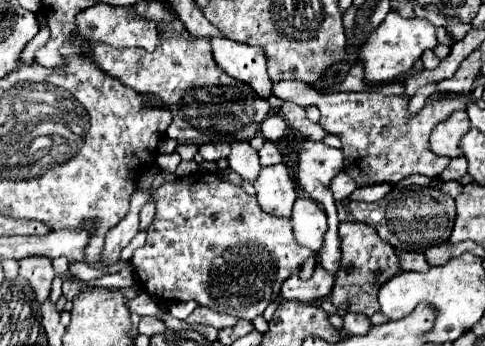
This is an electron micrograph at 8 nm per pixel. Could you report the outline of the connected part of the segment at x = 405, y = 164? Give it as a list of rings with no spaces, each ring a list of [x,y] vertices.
[[[280,81],[274,83],[272,95],[282,101],[294,101],[298,105],[316,105],[322,113],[320,125],[342,139],[344,171],[360,185],[398,183],[412,173],[438,177],[450,163],[448,157],[434,155],[428,147],[430,131],[436,123],[448,119],[454,111],[466,109],[466,101],[460,97],[446,97],[428,101],[418,115],[408,115],[408,97],[402,95],[378,95],[378,93],[320,93],[308,83]]]

